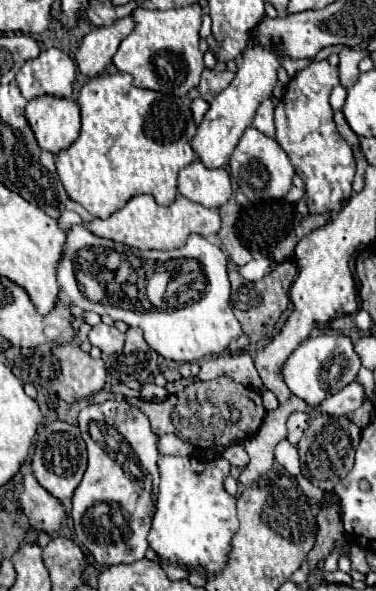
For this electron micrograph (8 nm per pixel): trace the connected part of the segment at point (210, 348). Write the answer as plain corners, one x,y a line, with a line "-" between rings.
73,226
67,232
67,244
65,244
65,256
59,264
57,280
63,288
63,292
69,296
69,300
83,308
83,310
93,310
97,314
109,314
113,320
123,320
127,326
139,326
143,330
145,342
161,354
165,360
173,362
197,362
207,354
221,354
229,348
233,340
237,340
243,330
239,320
235,318
229,302
229,278
227,278
227,258
223,250
217,244
211,244
203,236
189,236
187,244
183,248
159,252
139,252
133,250
139,258
151,258
157,262
171,262
173,264
173,274
171,280
175,280
175,292
167,296
163,308
155,308
151,304
129,304
129,306
113,306
113,304
97,304
89,300
81,290
75,280
75,270
73,270
73,258
79,250
83,248
97,248
97,246
117,246
111,240
99,238
91,234
85,226

